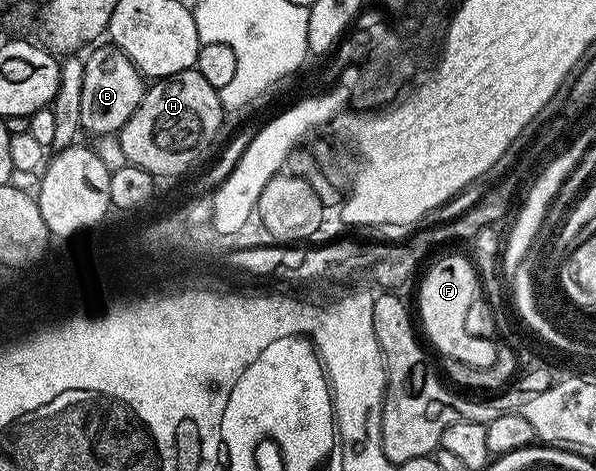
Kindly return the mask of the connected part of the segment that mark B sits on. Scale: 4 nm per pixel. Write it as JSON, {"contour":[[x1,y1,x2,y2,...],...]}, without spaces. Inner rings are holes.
{"contour":[[113,43,100,44,100,49,92,48,91,54,86,54,85,84,81,87,81,123,86,132,96,133,103,137,106,133,118,134,123,124,137,111,143,102,145,78,139,68]]}

